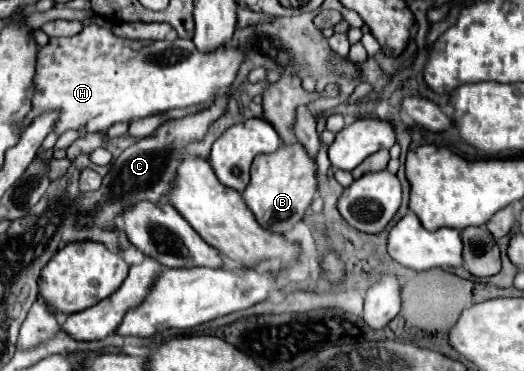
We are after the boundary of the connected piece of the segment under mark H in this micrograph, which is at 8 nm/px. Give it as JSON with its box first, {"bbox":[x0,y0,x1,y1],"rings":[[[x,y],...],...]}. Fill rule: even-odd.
{"bbox":[26,22,244,136],"rings":[[[90,22],[80,34],[70,38],[50,38],[48,46],[38,50],[36,64],[36,92],[34,92],[34,110],[26,118],[26,126],[32,122],[38,112],[60,110],[60,120],[54,126],[54,132],[60,136],[62,132],[74,128],[84,132],[100,132],[108,130],[114,122],[132,122],[138,118],[146,118],[158,112],[188,108],[194,104],[210,104],[216,96],[228,94],[230,86],[238,74],[238,68],[244,60],[244,54],[228,44],[224,48],[216,48],[212,52],[200,52],[192,40],[124,40],[116,38],[108,28]]]}

